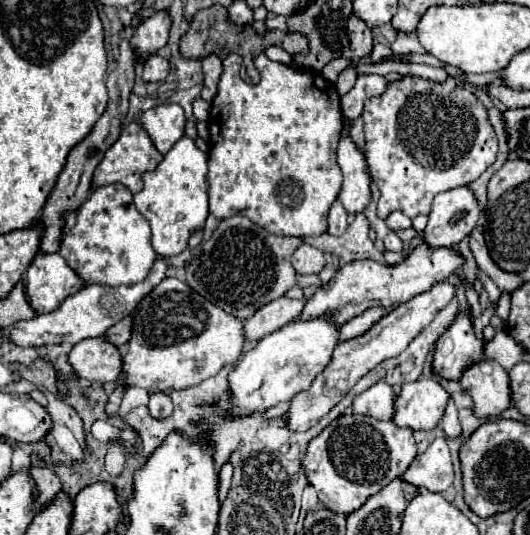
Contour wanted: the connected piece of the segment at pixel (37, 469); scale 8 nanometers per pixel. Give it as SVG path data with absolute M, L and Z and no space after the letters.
M36 453L30 455L30 475L36 481L36 487L40 491L40 495L38 495L38 509L42 509L62 489L60 479L56 477L56 473Z

